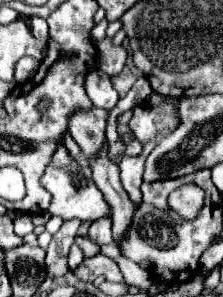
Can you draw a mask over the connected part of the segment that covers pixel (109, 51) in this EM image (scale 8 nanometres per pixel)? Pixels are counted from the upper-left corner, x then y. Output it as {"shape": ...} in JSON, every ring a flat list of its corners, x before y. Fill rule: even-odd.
{"shape":[[105,38,97,46,97,66,109,74,111,78,117,76,127,60,127,48,123,44,113,44,113,38]]}

